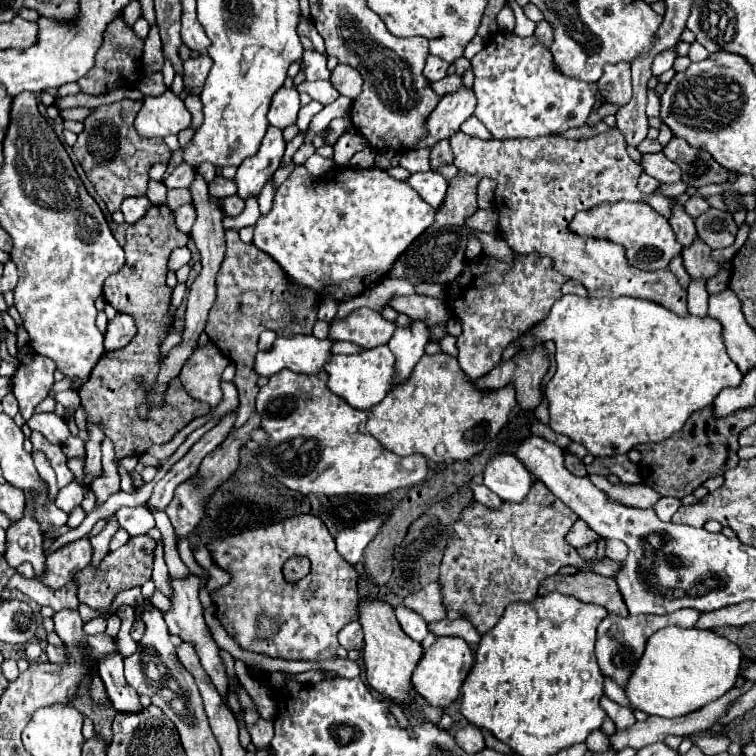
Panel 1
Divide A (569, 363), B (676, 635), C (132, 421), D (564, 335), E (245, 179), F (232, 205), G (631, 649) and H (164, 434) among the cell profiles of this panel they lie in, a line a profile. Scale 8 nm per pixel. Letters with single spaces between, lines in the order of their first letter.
A D
B
C H
E
F
G

